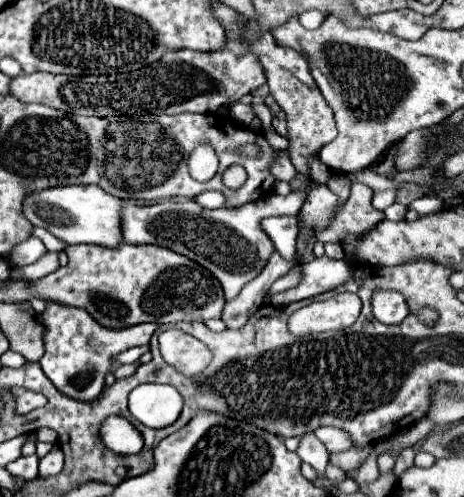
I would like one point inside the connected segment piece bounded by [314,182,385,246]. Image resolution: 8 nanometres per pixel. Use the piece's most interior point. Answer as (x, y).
(357, 215)

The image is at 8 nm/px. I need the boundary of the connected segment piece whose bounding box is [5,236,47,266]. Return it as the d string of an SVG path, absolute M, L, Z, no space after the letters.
M31 236L29 240L25 240L25 242L21 242L19 246L15 246L13 252L5 256L5 260L7 260L11 266L27 266L27 264L39 260L45 252L47 252L47 250L45 250L43 242L41 242L39 238L33 238L33 236Z

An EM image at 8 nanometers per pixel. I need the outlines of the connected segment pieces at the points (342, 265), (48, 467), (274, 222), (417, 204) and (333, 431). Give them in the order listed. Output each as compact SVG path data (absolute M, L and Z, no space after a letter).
M327 256L323 258L315 258L309 264L301 264L303 266L303 280L299 286L279 292L271 298L271 302L275 306L285 306L291 304L295 300L305 300L305 298L313 298L317 294L323 294L327 290L335 290L337 286L345 284L351 276L353 276L353 268L351 264L347 264L345 260L331 260Z
M55 444L55 448L39 462L39 478L55 476L61 470L63 470L63 454L61 454L61 448Z
M271 216L261 222L263 230L275 244L275 250L289 260L295 254L295 238L299 234L297 216Z
M423 196L423 198L417 198L409 208L417 210L421 216L427 216L437 212L441 206L443 206L443 200L439 200L439 196Z
M323 426L315 430L315 436L325 444L325 448L333 454L333 452L343 452L347 448L353 446L349 434L345 434L345 430L341 428L333 428L333 426Z

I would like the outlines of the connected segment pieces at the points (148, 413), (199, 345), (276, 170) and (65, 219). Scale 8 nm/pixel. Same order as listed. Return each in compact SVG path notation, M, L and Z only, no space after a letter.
M139 384L129 394L131 414L149 428L165 428L181 414L183 398L167 384Z
M165 330L159 334L159 346L165 362L185 376L201 374L212 360L205 344L181 330Z
M279 152L277 158L275 158L275 164L273 164L273 176L277 180L283 180L283 182L291 182L295 176L297 176L297 170L293 168L291 160L287 158L287 152Z
M59 186L35 192L25 198L23 214L33 226L49 230L67 244L97 244L117 248L121 238L121 210L125 200L113 198L99 186Z

